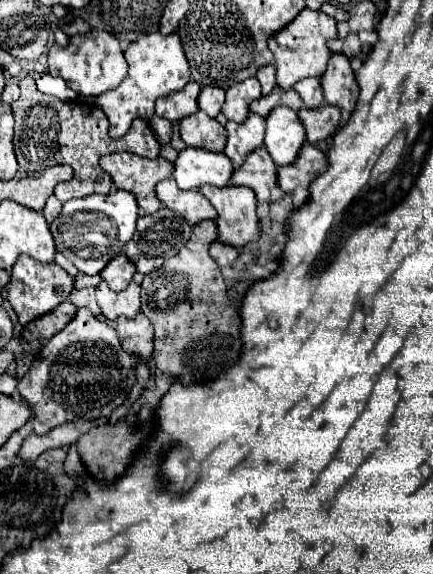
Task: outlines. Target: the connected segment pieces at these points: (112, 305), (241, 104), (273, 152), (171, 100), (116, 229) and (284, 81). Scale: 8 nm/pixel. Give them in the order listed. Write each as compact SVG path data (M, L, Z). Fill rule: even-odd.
M106 281L96 287L96 299L106 319L116 321L118 317L134 319L140 311L140 285L130 283L128 289L116 293L112 291Z
M250 77L242 83L236 83L232 85L228 91L226 91L226 101L224 101L224 107L222 107L222 113L228 121L236 121L236 123L242 123L248 119L250 111L248 111L248 105L256 99L260 99L262 93L260 93L260 81L256 77Z
M276 107L266 117L264 147L276 165L292 165L304 143L304 125L300 123L296 111L288 107Z
M190 81L182 91L170 93L168 97L160 97L160 101L156 101L156 115L168 119L168 121L180 121L182 117L194 115L198 111L198 93L200 93L200 85L196 85L194 81Z
M116 189L108 195L90 195L66 201L60 215L50 223L50 231L54 235L56 249L72 259L80 273L98 275L112 257L122 253L122 247L128 243L128 239L132 239L136 231L136 219L136 197L124 189ZM98 215L106 218L98 221Z
M304 9L292 21L292 25L286 25L280 33L270 37L272 41L268 41L268 47L274 53L274 67L276 67L278 85L282 89L292 89L294 83L298 83L300 79L320 77L326 71L328 57L330 57L326 43L328 43L328 39L336 39L336 37L338 37L336 19L328 17L322 11L310 11L310 9Z

